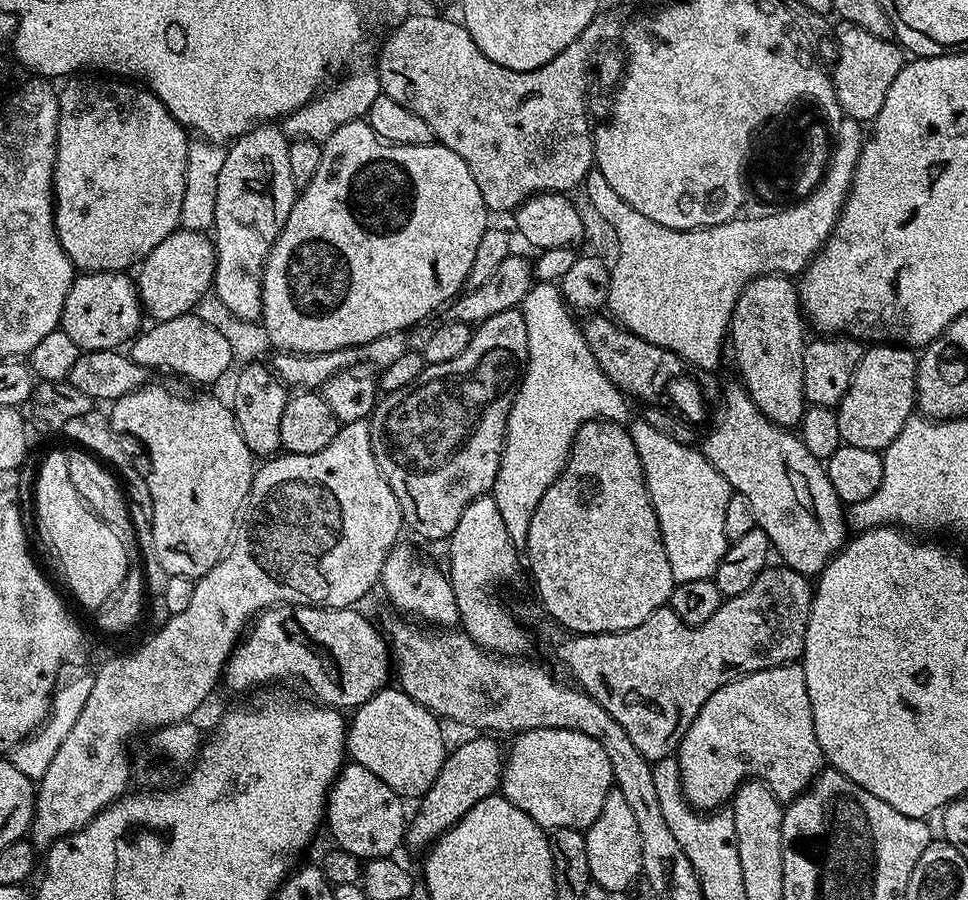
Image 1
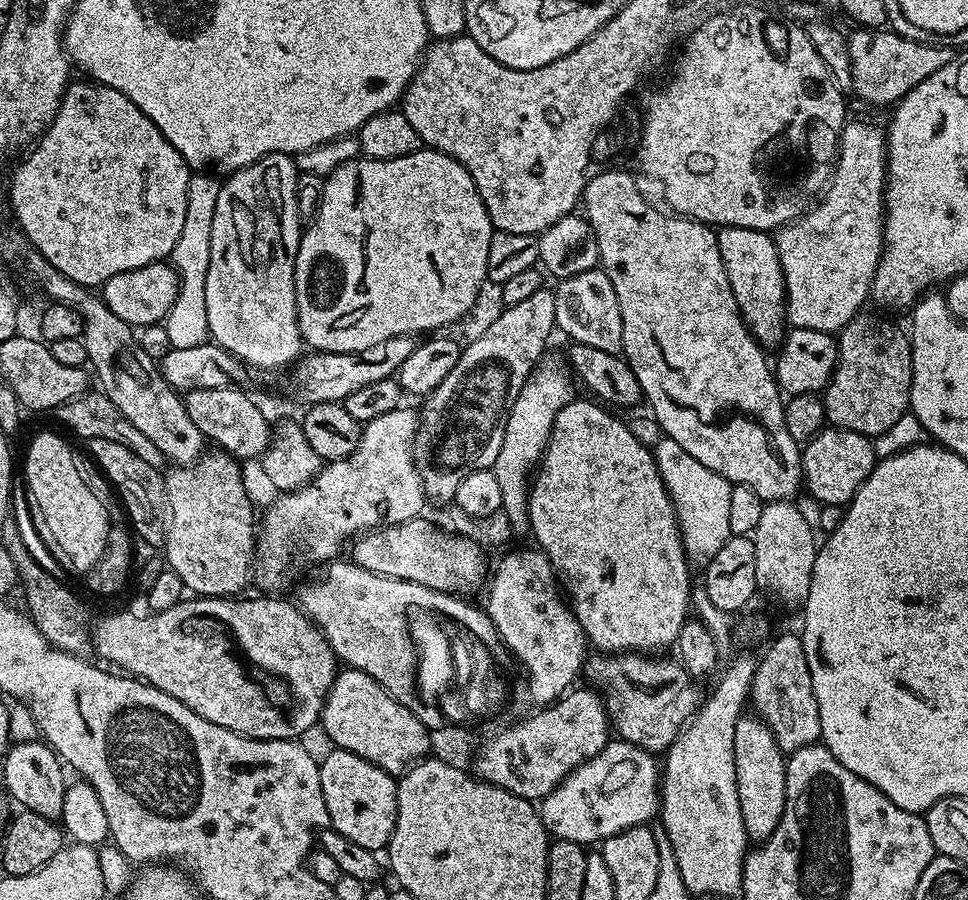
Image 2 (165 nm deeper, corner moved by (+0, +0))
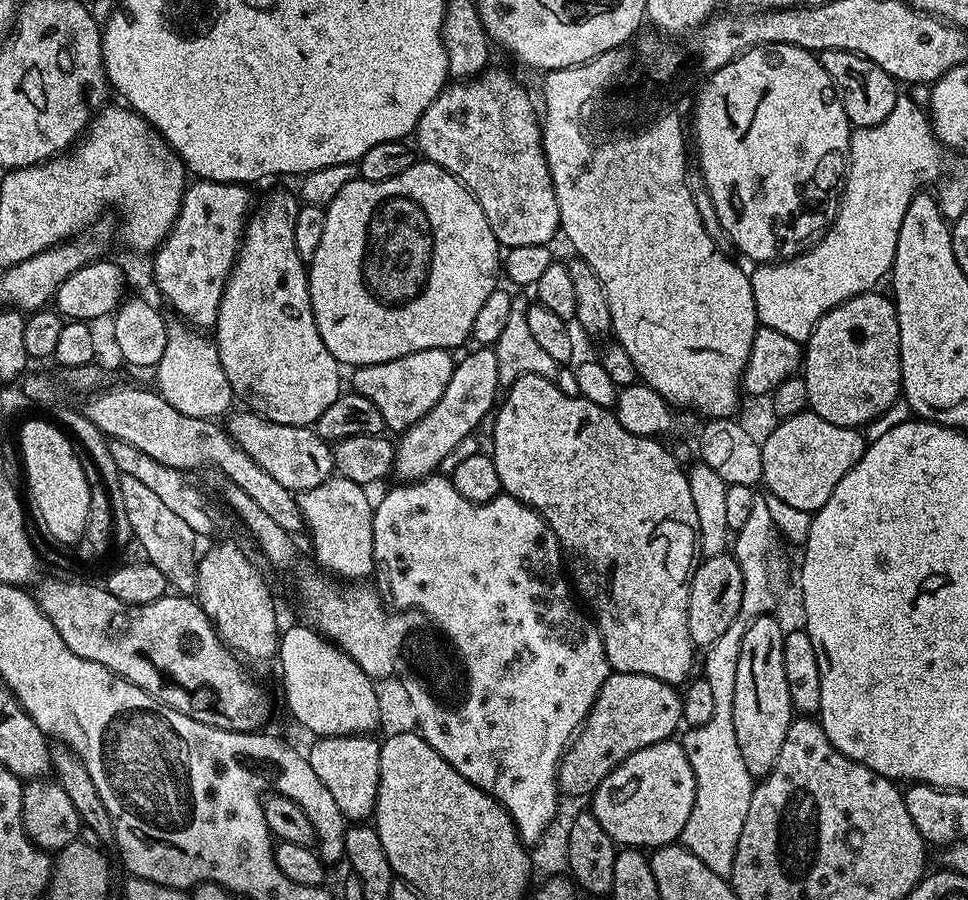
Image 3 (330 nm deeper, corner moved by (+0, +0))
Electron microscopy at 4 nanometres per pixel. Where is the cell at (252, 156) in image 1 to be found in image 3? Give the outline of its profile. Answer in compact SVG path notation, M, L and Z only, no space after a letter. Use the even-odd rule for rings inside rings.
M272 192L246 221L240 250L228 285L224 288L219 314L214 325L214 339L219 362L235 397L245 400L251 411L279 425L311 427L327 407L342 394L341 365L322 342L313 307L310 306L307 265L294 246L294 218L298 200L288 192Z

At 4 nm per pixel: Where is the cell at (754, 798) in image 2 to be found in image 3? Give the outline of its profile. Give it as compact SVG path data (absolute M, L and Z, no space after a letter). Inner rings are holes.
M772 614L759 616L748 626L742 638L742 654L738 654L738 678L734 678L734 734L738 737L738 750L742 750L742 762L746 762L746 770L750 770L754 778L763 778L770 774L770 770L778 762L782 742L786 742L786 730L794 719L784 661L786 628L783 628L774 617Z

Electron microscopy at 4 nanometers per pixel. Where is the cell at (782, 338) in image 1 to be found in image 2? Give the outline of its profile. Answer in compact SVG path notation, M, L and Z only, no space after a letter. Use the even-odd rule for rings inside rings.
M723 225L717 229L716 241L730 290L734 294L734 302L738 302L744 325L761 345L779 345L786 331L786 281L777 256L775 239L768 232Z

